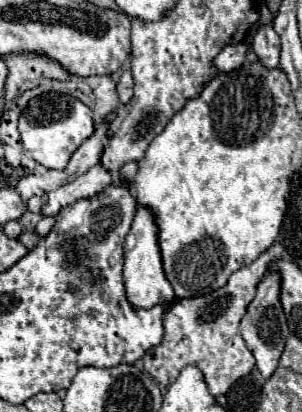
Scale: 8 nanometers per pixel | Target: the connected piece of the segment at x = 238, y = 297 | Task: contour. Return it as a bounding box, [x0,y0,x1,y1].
[144,242,282,396]

